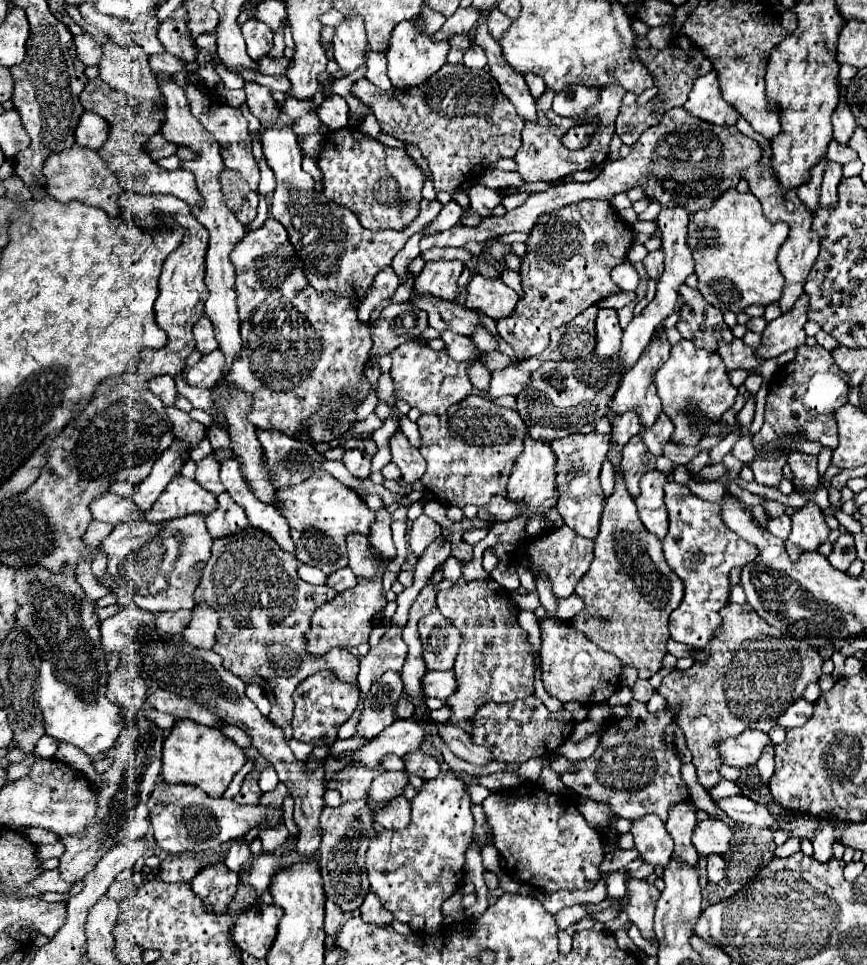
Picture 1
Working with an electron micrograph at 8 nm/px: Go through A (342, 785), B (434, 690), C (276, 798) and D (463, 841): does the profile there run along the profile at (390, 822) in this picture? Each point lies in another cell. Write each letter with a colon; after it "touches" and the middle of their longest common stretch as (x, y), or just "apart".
A: apart
B: apart
C: apart
D: touches (408, 823)

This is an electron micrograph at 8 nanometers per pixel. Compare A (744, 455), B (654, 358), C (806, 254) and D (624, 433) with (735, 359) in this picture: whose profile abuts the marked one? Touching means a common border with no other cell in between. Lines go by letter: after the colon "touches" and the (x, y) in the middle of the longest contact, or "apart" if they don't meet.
A: apart
B: apart
C: apart
D: apart

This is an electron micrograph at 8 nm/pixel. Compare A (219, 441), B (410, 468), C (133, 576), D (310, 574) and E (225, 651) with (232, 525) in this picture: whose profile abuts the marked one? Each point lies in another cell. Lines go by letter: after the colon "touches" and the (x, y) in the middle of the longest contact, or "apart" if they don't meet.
A: apart
B: apart
C: touches (207, 528)
D: apart
E: touches (231, 534)

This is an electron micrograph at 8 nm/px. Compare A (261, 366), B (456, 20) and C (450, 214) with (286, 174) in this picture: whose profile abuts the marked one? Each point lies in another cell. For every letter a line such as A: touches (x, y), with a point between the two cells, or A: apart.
A: touches (303, 266)
B: apart
C: touches (433, 219)

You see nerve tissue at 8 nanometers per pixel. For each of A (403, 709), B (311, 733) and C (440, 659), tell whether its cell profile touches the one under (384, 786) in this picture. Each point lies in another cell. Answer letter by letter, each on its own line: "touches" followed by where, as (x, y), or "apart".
A: apart
B: apart
C: apart

